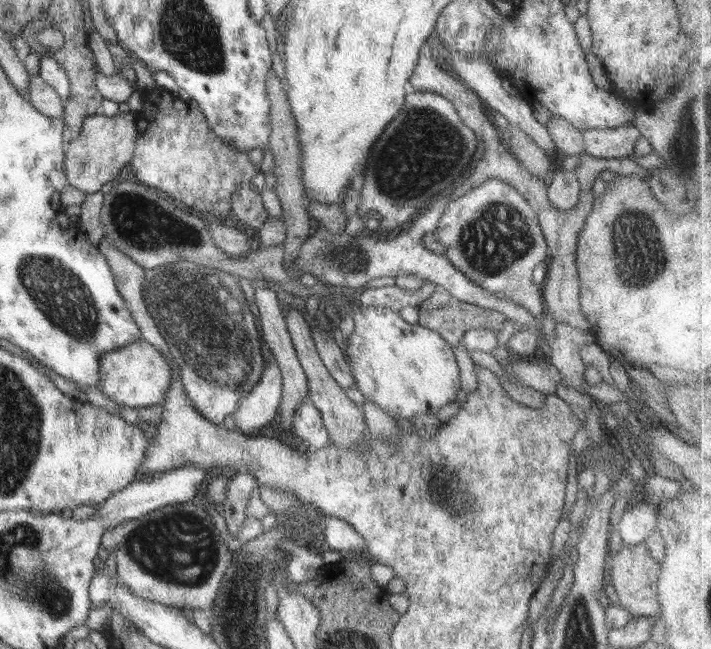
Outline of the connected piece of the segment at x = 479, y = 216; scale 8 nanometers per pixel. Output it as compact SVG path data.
M499 178L486 180L463 195L454 197L452 201L449 200L438 226L431 231L437 242L446 248L444 255L447 259L474 284L492 294L504 294L505 298L520 304L539 320L544 316L546 309L541 295L542 286L536 285L532 278L534 267L548 258L548 245L539 228L536 212L516 188Z

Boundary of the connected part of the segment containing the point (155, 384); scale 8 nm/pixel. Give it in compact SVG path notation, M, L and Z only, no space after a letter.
M144 338L100 355L98 366L100 392L120 407L140 409L161 405L173 381L170 362Z

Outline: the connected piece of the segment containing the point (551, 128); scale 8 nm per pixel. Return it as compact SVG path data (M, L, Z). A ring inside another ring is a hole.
M552 116L544 124L554 141L555 149L564 152L568 156L584 153L584 139L582 131L570 124L562 117Z

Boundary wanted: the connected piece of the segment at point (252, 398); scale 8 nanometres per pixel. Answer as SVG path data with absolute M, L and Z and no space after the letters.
M272 352L268 360L260 381L245 398L238 400L233 413L238 433L256 435L263 426L278 420L283 396L282 374Z

